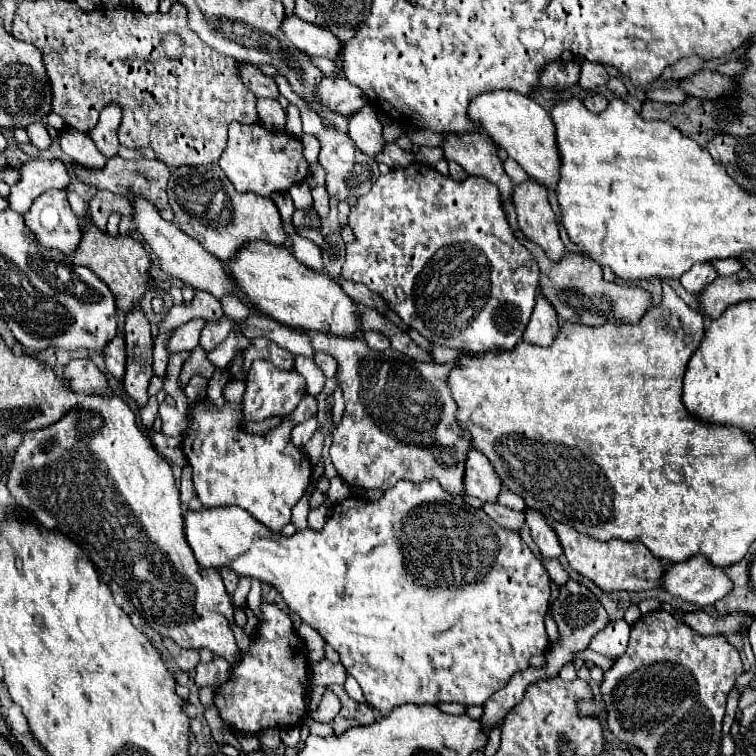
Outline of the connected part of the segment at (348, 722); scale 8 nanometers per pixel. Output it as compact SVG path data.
M345 689L333 691L333 693L339 697L339 701L343 705L337 719L333 719L333 733L335 735L345 733L349 727L363 727L363 725L369 725L375 721L375 713L369 705L349 699Z

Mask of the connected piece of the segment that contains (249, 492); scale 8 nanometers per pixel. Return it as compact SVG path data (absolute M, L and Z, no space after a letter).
M305 395L297 411L293 411L277 429L267 435L249 435L239 429L241 405L223 405L223 409L195 403L191 409L191 425L183 439L183 451L193 467L193 487L205 509L209 507L241 507L251 513L267 529L281 533L291 523L291 509L303 497L311 477L311 463L303 451L293 447L291 429L317 415L317 399Z

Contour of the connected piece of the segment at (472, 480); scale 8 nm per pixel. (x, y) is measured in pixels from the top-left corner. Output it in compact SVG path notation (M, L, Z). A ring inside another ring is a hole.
M469 451L469 459L465 461L465 495L477 497L483 503L495 503L501 491L501 481L493 471L489 459L477 451Z

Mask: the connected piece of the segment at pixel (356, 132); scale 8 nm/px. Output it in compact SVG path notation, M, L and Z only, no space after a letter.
M365 105L355 115L349 115L347 121L349 121L347 135L355 141L355 145L363 153L375 157L383 149L383 137L381 137L383 125L377 119L377 111L371 105Z

